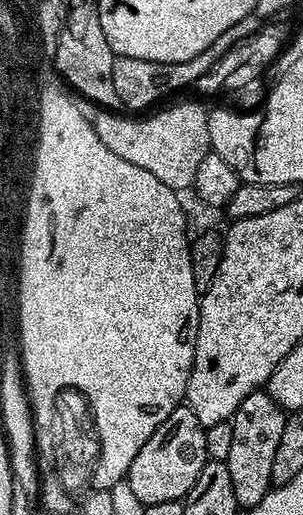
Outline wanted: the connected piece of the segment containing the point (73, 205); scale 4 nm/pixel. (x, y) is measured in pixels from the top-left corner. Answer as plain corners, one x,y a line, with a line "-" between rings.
52,89
48,93
48,97
44,97
44,118
42,118
42,139
40,141
40,173
34,175
34,191
32,192
32,217
28,217
28,222
22,225
22,236
24,236
24,263
23,263
23,280
24,280
24,310
25,310
25,343
23,355
26,357
26,373
23,377
26,382
27,396
30,398
31,408
35,411
35,419
46,419
46,406
50,403
50,398
56,394
56,389
60,385
66,383
78,383
81,389
89,393
93,397
96,405
95,416
98,419
97,426
103,433
105,441
104,459
105,462
100,464
99,488
111,490
116,481
123,481
127,478
130,471
130,463
134,463
134,455
138,455
138,451
142,451
142,443
146,443
146,439
150,439
150,435
154,435
154,431
166,419
166,415
170,415
170,411
174,411
185,400
184,392
188,386
190,379
190,371
194,363
194,347
198,339
198,319
200,318
200,298
201,290
196,288
194,283
194,267
190,263
190,255
192,254
192,246
190,244
190,232
188,233
188,221
184,217
180,217
180,201
177,194
170,187
165,185
157,185
153,177
148,176
146,171
134,169
130,163
126,163
126,159
118,159
118,155
114,155
114,151
110,151
110,147
106,147
106,143
102,143
102,139
98,139
98,135
94,131
94,127
88,122
88,113
85,110
80,110
76,106
77,98
71,92
64,95
55,93

